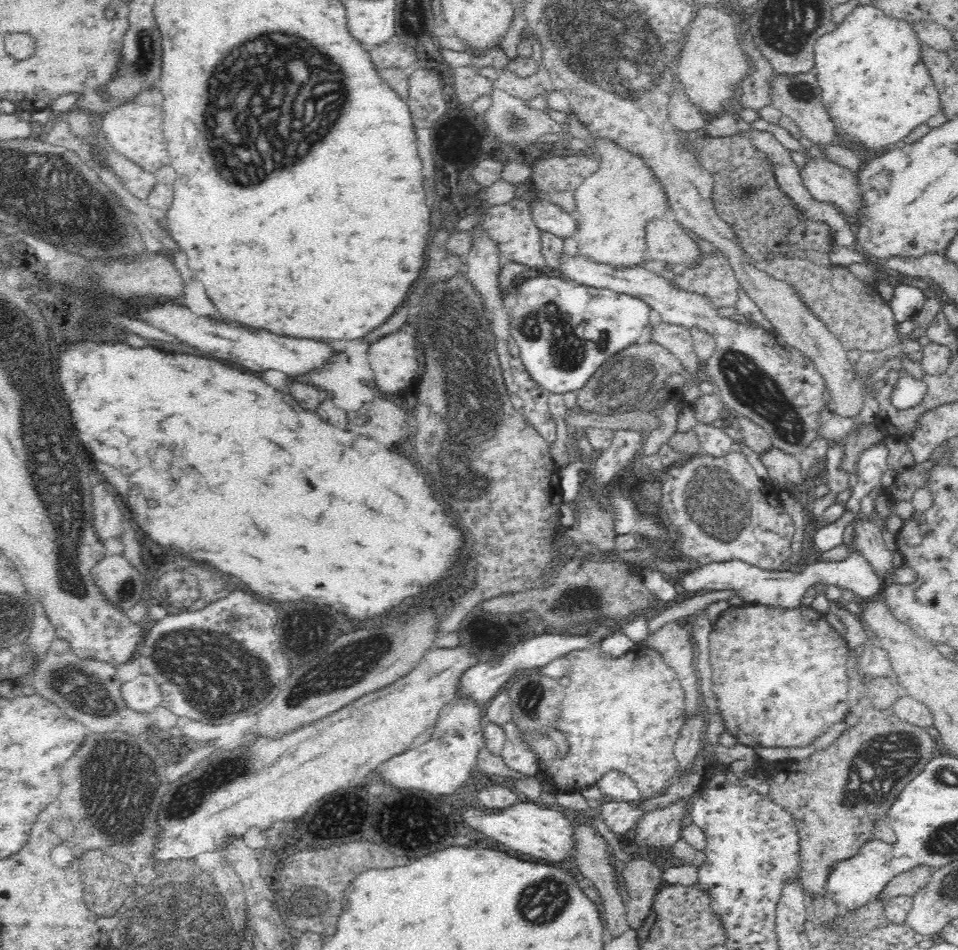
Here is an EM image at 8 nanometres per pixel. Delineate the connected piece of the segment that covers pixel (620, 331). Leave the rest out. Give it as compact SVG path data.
M544 276L527 279L519 285L516 305L510 311L509 332L520 346L520 358L532 379L551 393L578 391L609 356L636 342L642 330L650 324L652 308L640 297L620 293L620 312L616 312L616 293Z

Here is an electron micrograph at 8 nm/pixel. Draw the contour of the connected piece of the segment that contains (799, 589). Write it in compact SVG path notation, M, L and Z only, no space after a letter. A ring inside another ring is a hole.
M851 549L847 559L842 561L818 560L797 571L769 571L741 560L730 560L722 563L712 562L706 566L698 566L690 572L690 576L682 576L683 590L732 590L744 605L774 606L780 608L796 608L801 600L807 597L811 587L821 589L830 586L843 590L851 590L862 598L881 594L886 583L878 576L869 560L857 550Z

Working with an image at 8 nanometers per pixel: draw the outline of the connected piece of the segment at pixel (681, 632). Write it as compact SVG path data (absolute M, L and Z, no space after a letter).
M671 621L646 638L646 646L652 647L668 667L675 670L681 680L686 693L685 714L692 716L698 712L697 692L695 683L697 678L694 671L695 649L694 637L690 634L690 626Z

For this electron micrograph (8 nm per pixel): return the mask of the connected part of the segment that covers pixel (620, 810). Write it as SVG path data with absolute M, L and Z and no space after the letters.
M606 801L598 811L599 820L603 821L608 830L616 836L624 836L632 830L638 821L634 806L628 802Z

